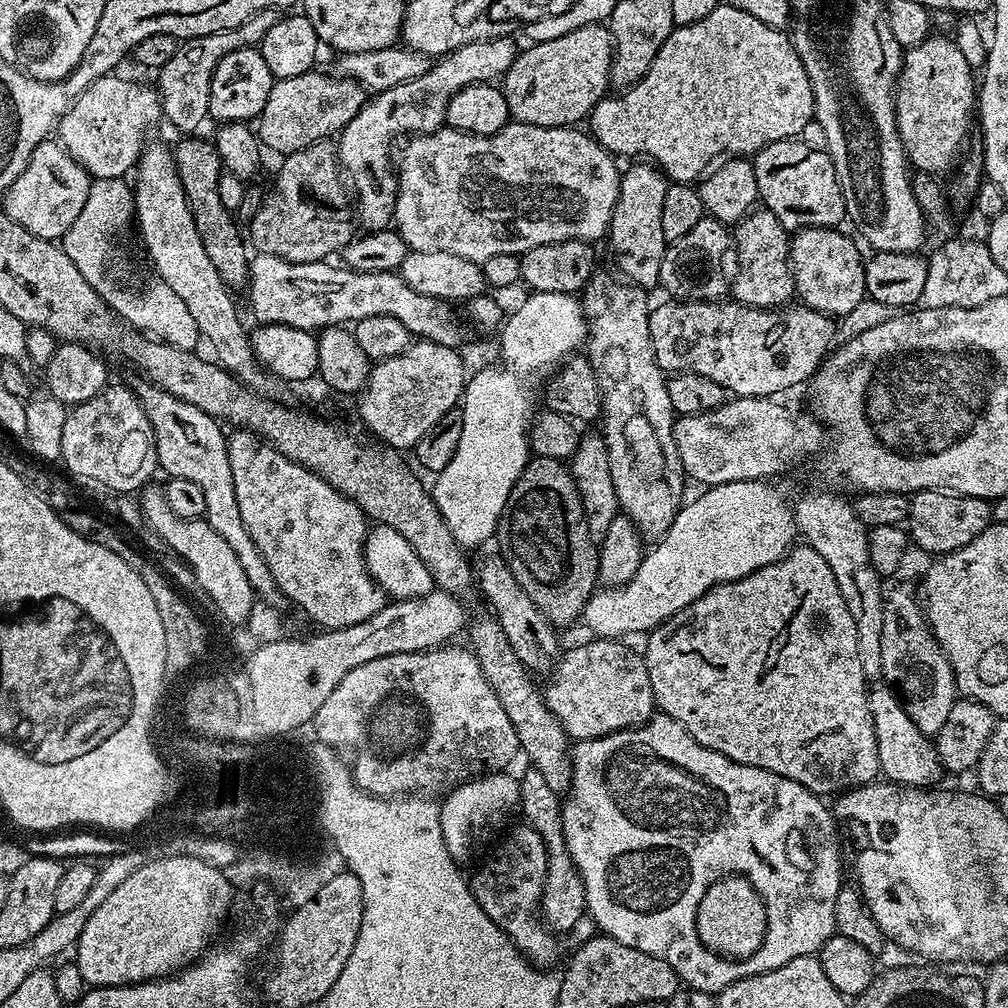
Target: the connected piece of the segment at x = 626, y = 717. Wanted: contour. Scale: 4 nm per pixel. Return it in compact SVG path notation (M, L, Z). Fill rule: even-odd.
M592 638L589 641L589 644L580 644L569 652L567 649L556 661L555 669L550 676L552 681L542 688L546 706L558 718L565 734L576 742L602 738L624 728L639 728L652 719L656 708L656 696L652 693L650 674L644 665L643 655L639 651L627 648L624 645L627 643L619 639Z

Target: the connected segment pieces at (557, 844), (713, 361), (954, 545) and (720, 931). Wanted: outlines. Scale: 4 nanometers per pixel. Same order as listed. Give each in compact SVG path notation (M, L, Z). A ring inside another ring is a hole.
M531 766L525 767L524 777L519 777L520 806L519 811L524 812L523 823L533 828L544 840L546 858L548 859L548 873L544 879L544 893L540 899L540 912L542 919L553 933L568 932L580 919L586 916L586 892L582 886L582 878L574 860L570 858L570 850L566 846L564 837L564 813L562 811L561 797L550 790L546 778L538 774L538 770Z
M675 298L667 301L669 304L660 304L651 309L648 314L650 322L650 342L654 346L654 354L658 366L663 368L665 373L679 374L682 372L693 372L694 374L702 374L702 378L710 378L710 382L718 382L718 386L724 388L725 393L737 396L766 396L769 398L779 397L779 392L784 392L787 388L792 388L795 384L811 381L819 370L821 364L824 363L826 357L833 351L834 343L838 336L838 324L831 316L827 316L825 312L819 312L814 308L808 307L803 302L793 303L791 306L781 306L778 308L751 308L748 304L739 302L731 302L732 304L724 304L723 299L719 300L677 300Z
M928 488L915 493L908 502L906 531L911 543L924 552L933 552L931 555L936 558L962 550L962 546L974 542L992 523L992 504L977 496L957 496L955 492Z
M737 876L725 879L722 888L728 893L718 897L713 908L708 908L707 903L700 904L699 914L696 916L698 934L706 946L706 954L722 961L727 958L744 959L748 956L759 956L761 951L764 952L764 946L756 946L762 936L764 912L758 898L754 896L754 892L750 892L750 886L740 882Z

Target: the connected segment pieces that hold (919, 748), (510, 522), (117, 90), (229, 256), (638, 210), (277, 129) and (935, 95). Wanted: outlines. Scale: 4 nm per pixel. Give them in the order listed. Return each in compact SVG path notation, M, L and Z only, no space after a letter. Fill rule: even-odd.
M872 686L868 688L868 705L870 706L870 718L874 722L874 738L878 740L878 762L880 770L885 781L893 784L902 784L905 788L932 788L940 779L946 776L942 762L936 753L935 743L929 737L922 734L914 722L910 722L910 718L906 714L904 705L899 696L891 687L876 688L880 686Z
M533 455L521 472L498 525L499 555L510 566L518 586L554 626L581 619L586 602L597 591L600 553L590 538L582 498L565 461Z
M113 74L95 80L95 82L93 82L90 87L75 100L70 106L70 110L66 110L66 114L61 118L58 125L58 140L62 147L66 149L66 151L69 152L69 154L71 154L85 170L87 170L88 175L92 177L93 181L100 179L118 179L120 177L124 178L135 169L137 162L140 161L140 153L143 152L146 147L144 135L146 135L156 123L161 123L161 120L160 98L155 87L147 88L144 84L135 84L132 80L123 80L123 78L120 77L120 74Z
M184 138L180 145L175 145L176 173L182 182L182 190L186 194L186 202L190 206L196 230L204 244L207 257L218 270L218 278L230 290L243 289L248 283L250 271L250 248L244 245L240 232L236 229L233 213L226 210L222 198L218 196L218 182L222 175L220 156L216 152L211 139Z
M651 162L629 164L632 165L628 169L625 167L620 177L618 202L616 203L616 212L612 215L612 221L609 224L608 243L610 242L614 258L625 275L623 277L640 289L649 290L648 288L659 285L661 262L668 245L662 229L662 202L666 199L666 190L670 181L659 167Z
M313 70L306 74L298 74L298 78L286 78L285 80L276 80L270 90L270 98L266 98L266 106L260 111L258 117L258 139L265 149L272 152L287 154L290 152L302 150L311 144L320 141L327 141L335 137L347 126L350 118L354 118L359 110L366 103L366 93L361 84L355 80L341 78L335 74L323 76L319 70Z
M929 34L923 42L907 49L902 56L902 71L896 85L896 125L902 138L908 163L915 171L940 174L957 163L960 147L968 136L968 127L974 124L974 109L978 104L978 80L974 69L962 50L958 50L955 39Z

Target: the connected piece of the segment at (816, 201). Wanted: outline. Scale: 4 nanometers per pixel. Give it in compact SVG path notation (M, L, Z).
M804 138L770 142L751 157L754 178L758 182L759 203L769 208L789 232L801 228L831 228L845 221L842 186L834 162L823 147L811 148Z

